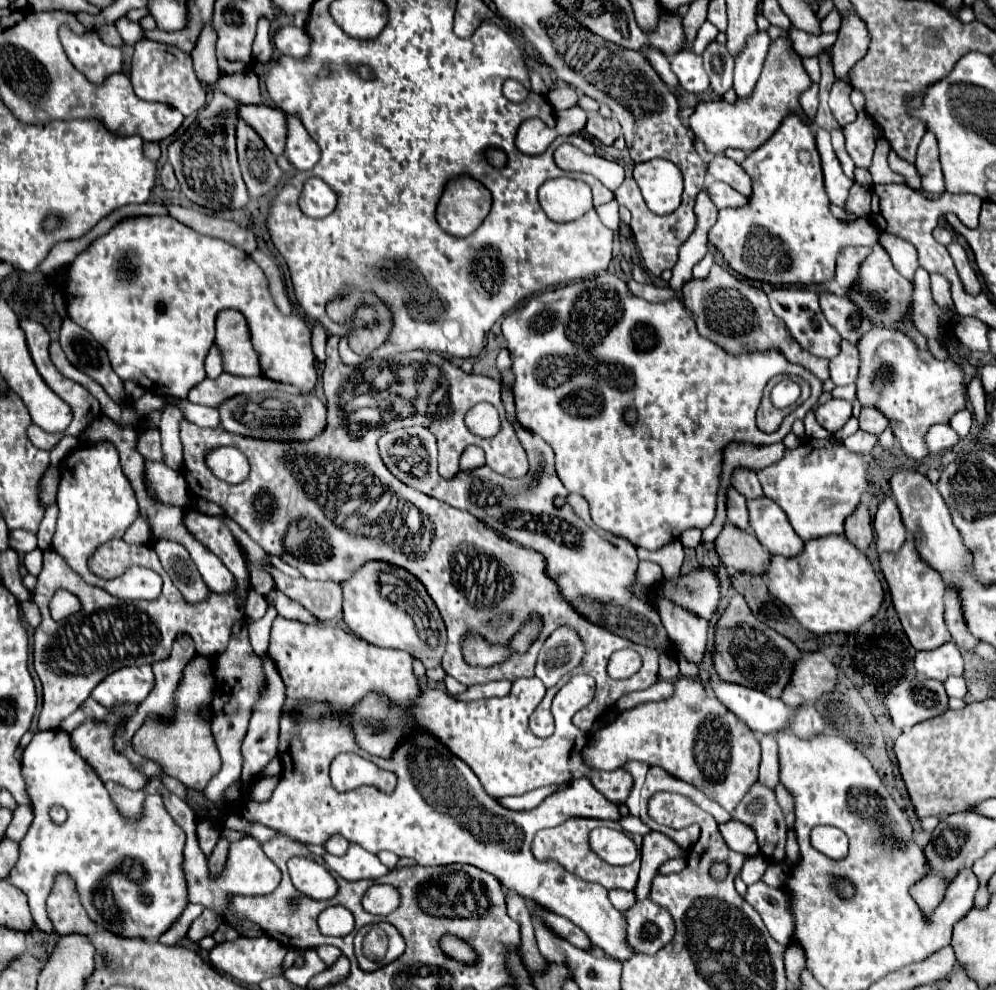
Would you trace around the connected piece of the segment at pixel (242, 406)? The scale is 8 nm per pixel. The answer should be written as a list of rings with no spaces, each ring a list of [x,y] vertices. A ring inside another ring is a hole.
[[[252,393],[252,395],[242,395],[242,397],[228,397],[216,409],[220,413],[222,429],[240,433],[246,437],[258,437],[258,439],[304,441],[304,439],[316,437],[326,425],[326,407],[312,393],[282,395],[282,397],[272,397],[270,393]]]

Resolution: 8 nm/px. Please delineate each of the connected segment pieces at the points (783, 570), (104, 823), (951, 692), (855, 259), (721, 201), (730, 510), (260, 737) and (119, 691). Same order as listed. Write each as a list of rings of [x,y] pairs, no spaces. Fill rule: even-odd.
[[[844,535],[806,541],[798,557],[770,555],[766,585],[768,593],[782,601],[792,611],[794,619],[812,633],[854,631],[880,609],[884,599],[884,587],[872,563]]]
[[[62,731],[34,735],[30,745],[22,753],[22,777],[26,783],[26,793],[32,801],[34,821],[26,837],[20,841],[20,859],[8,873],[8,881],[22,889],[22,893],[28,897],[28,905],[38,929],[42,929],[44,933],[52,933],[46,931],[50,927],[46,915],[46,897],[50,895],[56,877],[60,873],[66,873],[74,881],[78,897],[92,921],[104,925],[108,931],[118,933],[122,937],[142,937],[148,941],[156,941],[188,905],[188,891],[182,871],[184,833],[178,825],[174,825],[170,813],[166,813],[162,797],[146,797],[142,817],[136,821],[126,819],[118,811],[116,803],[110,799],[110,793],[106,791],[94,769],[74,751],[70,735]],[[48,801],[54,801],[56,805],[62,805],[68,811],[68,819],[64,825],[48,821]]]
[[[948,677],[944,681],[944,689],[948,693],[948,697],[958,697],[962,699],[966,695],[966,683],[962,677]]]
[[[854,247],[844,249],[838,255],[838,267],[836,267],[836,281],[842,289],[852,287],[852,283],[858,277],[858,265],[864,261],[864,257],[870,253],[870,247]]]
[[[712,181],[708,183],[706,187],[712,203],[718,207],[718,209],[724,209],[724,207],[742,207],[746,205],[746,197],[742,197],[738,191],[734,191],[730,185],[722,183],[722,181]]]
[[[728,487],[728,499],[726,499],[726,513],[728,521],[740,529],[748,529],[748,509],[746,509],[746,497],[738,493],[734,487]]]
[[[262,655],[262,665],[266,667],[264,671],[268,673],[266,675],[266,687],[268,691],[264,691],[264,699],[260,699],[260,705],[254,709],[254,715],[250,719],[250,727],[248,727],[248,735],[244,739],[244,745],[242,745],[242,755],[244,755],[244,769],[242,769],[242,779],[248,779],[248,777],[256,777],[264,771],[264,767],[278,755],[278,721],[280,721],[280,711],[282,711],[282,705],[285,700],[285,685],[272,661],[268,657]]]
[[[150,665],[124,667],[108,675],[92,691],[92,697],[106,709],[122,703],[144,701],[154,685],[154,675]]]

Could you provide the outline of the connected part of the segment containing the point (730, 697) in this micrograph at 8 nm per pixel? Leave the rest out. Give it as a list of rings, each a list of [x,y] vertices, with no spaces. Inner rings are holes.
[[[708,679],[706,683],[720,703],[724,703],[752,731],[774,735],[776,731],[786,729],[792,709],[780,699],[772,699],[762,691],[746,689],[744,685],[734,685],[722,679]]]

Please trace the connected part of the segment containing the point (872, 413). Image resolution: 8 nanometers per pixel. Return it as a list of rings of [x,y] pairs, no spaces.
[[[862,409],[860,413],[860,429],[862,431],[868,431],[868,433],[874,433],[876,437],[882,435],[882,431],[888,427],[888,419],[876,411],[876,409]]]

